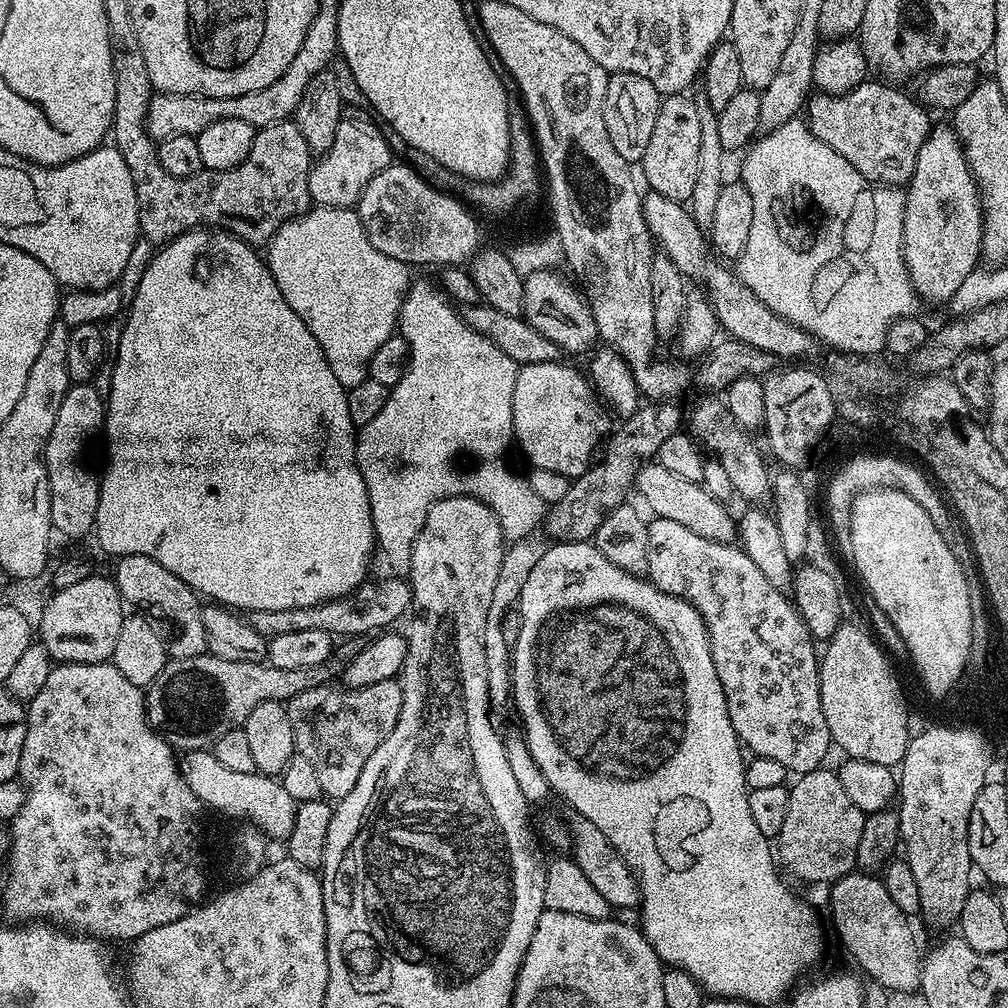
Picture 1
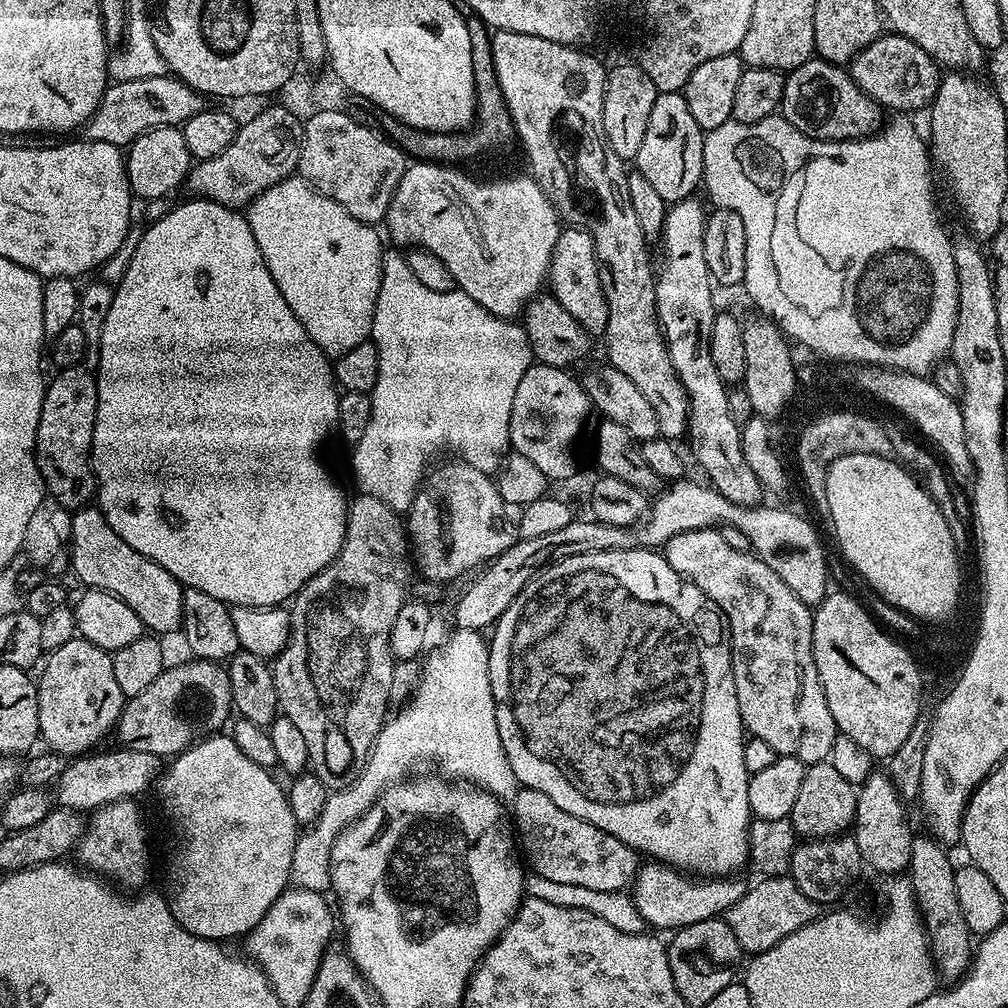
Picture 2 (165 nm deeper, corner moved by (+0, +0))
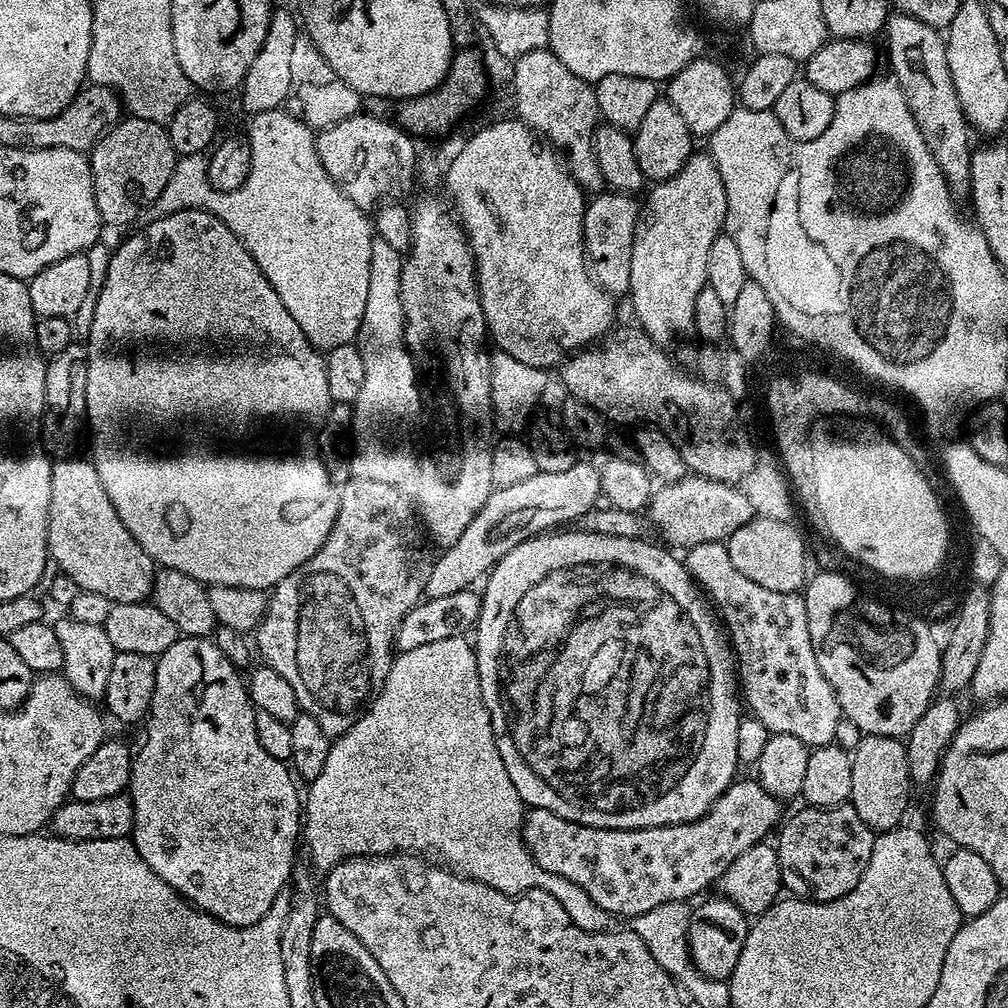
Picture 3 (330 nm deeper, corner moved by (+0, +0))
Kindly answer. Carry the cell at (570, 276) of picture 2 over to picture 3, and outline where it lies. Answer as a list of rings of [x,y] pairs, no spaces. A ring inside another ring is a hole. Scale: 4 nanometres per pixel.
[[[604,190],[593,196],[596,197],[587,201],[584,210],[584,258],[588,262],[588,273],[597,286],[606,289],[609,296],[620,298],[630,286],[630,258],[640,208],[626,192]]]

